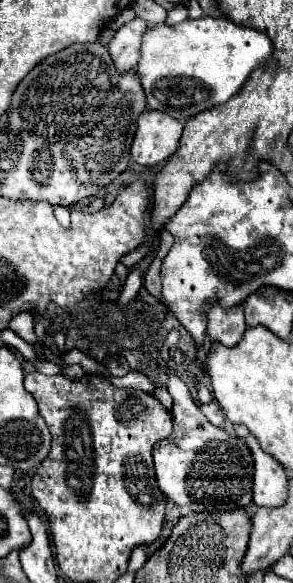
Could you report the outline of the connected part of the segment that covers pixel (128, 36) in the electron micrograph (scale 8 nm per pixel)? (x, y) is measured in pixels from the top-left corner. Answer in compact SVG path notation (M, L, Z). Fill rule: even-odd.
M134 18L132 22L124 24L116 36L112 38L112 42L108 44L108 50L116 62L116 68L120 72L126 72L130 68L136 68L138 60L140 60L140 44L142 44L142 36L144 32L150 28L150 24L144 24L144 20Z

